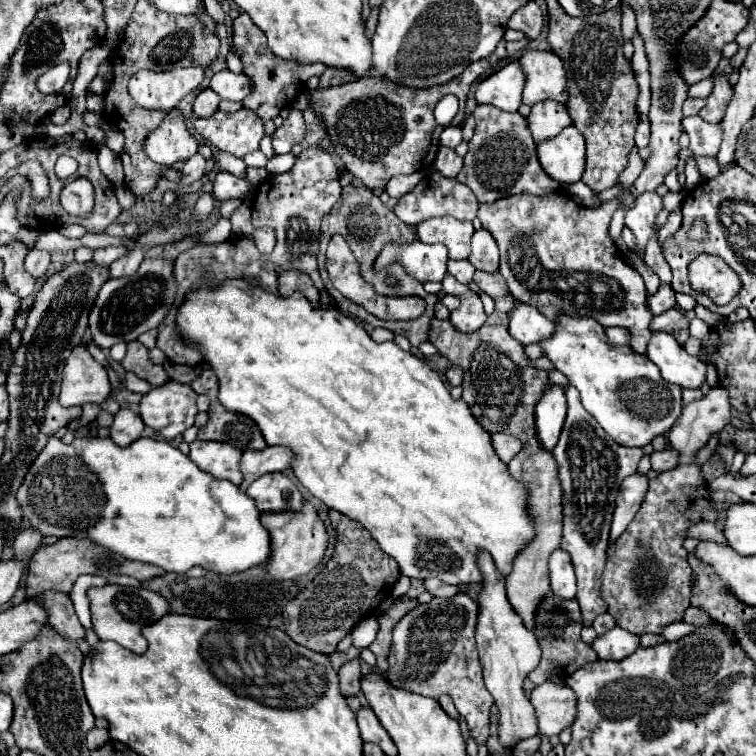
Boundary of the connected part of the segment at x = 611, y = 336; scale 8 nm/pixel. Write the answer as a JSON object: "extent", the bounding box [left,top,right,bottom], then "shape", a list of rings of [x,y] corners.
{"extent":[607,327,631,345],"shape":[[[609,327],[607,331],[607,341],[611,345],[627,345],[627,339],[631,337],[629,331],[623,331],[623,327]]]}

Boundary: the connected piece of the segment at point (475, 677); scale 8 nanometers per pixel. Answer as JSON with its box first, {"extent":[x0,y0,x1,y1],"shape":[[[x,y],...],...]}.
{"extent":[385,591,491,745],"shape":[[[459,591],[455,597],[449,599],[433,599],[431,603],[417,605],[411,609],[393,629],[393,645],[389,651],[389,669],[385,673],[385,679],[399,689],[407,689],[425,697],[437,699],[439,695],[449,695],[459,711],[459,715],[465,717],[469,723],[469,731],[475,737],[475,741],[481,745],[489,737],[489,717],[491,717],[491,693],[485,689],[483,683],[483,671],[475,647],[475,625],[477,625],[477,613],[479,605],[463,591]]]}

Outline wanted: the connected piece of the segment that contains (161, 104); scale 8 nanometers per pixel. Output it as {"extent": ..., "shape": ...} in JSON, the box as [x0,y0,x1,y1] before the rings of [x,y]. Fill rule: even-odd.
{"extent":[129,67,205,109],"shape":[[[185,67],[169,73],[139,71],[129,81],[129,93],[145,109],[173,109],[187,93],[197,91],[205,79],[205,67]]]}

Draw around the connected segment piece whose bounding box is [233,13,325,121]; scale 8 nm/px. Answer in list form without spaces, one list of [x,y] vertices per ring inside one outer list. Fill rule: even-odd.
[[[241,13],[233,21],[233,47],[235,47],[237,55],[241,57],[243,73],[255,85],[253,93],[243,101],[243,107],[255,111],[263,121],[275,119],[283,107],[291,105],[297,99],[299,91],[305,89],[305,81],[309,77],[313,77],[313,75],[321,77],[325,71],[325,67],[321,63],[299,67],[297,63],[283,63],[283,59],[275,59],[275,55],[271,55],[271,51],[267,51],[267,41],[263,39],[263,31],[259,31],[259,27],[255,27],[255,23],[251,23],[251,17],[247,17],[245,13]]]

